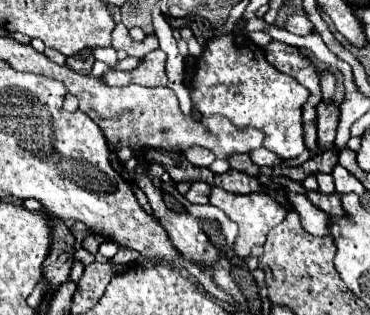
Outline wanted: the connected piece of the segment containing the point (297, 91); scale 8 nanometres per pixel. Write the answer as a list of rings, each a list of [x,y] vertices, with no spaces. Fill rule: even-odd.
[[[244,34],[212,38],[198,58],[194,88],[190,92],[192,106],[202,114],[224,114],[236,126],[260,128],[266,134],[264,148],[282,158],[294,158],[304,150],[302,106],[308,98],[308,90],[292,76],[270,66],[262,54],[262,48]]]

